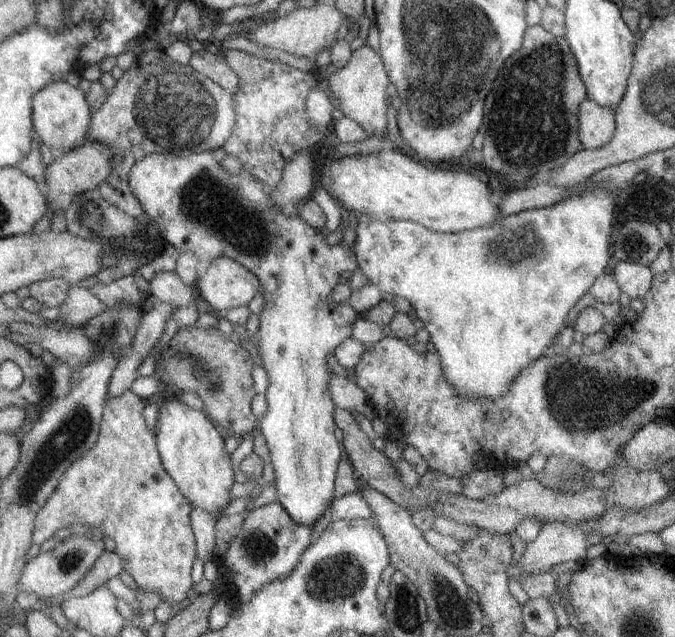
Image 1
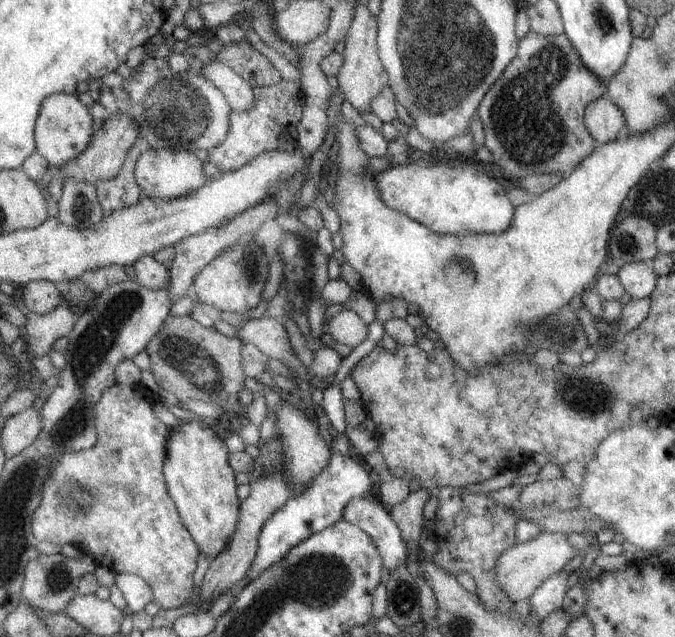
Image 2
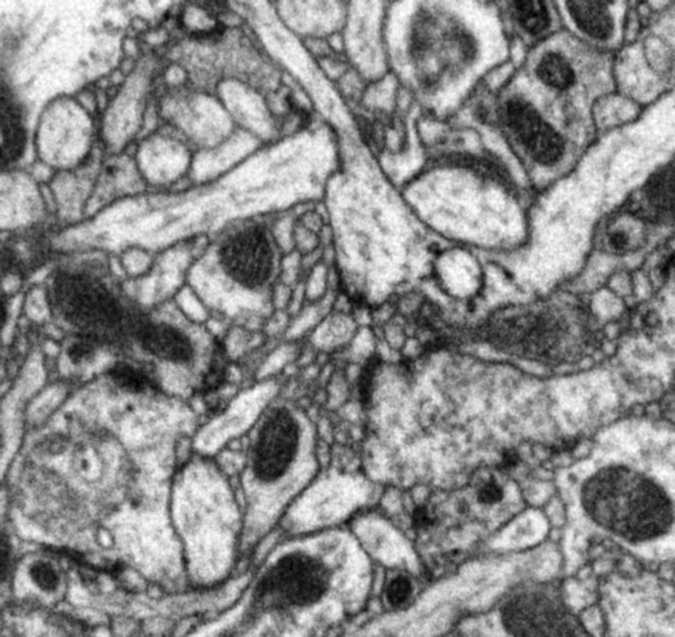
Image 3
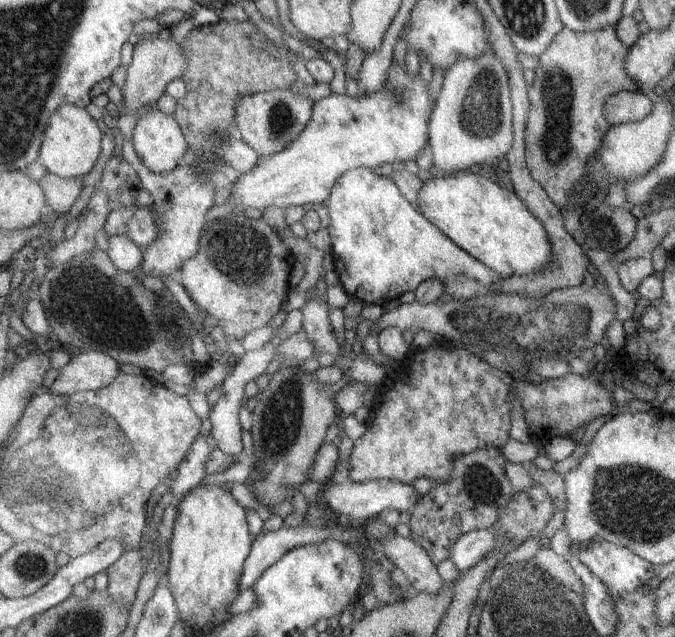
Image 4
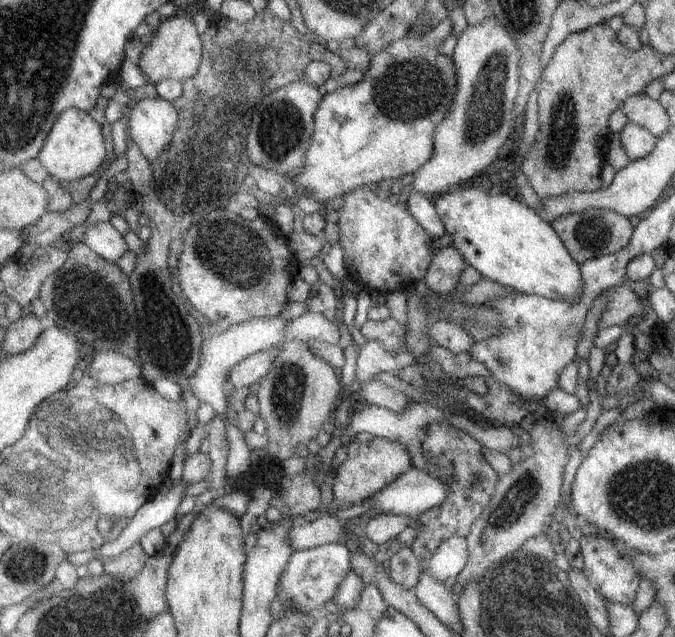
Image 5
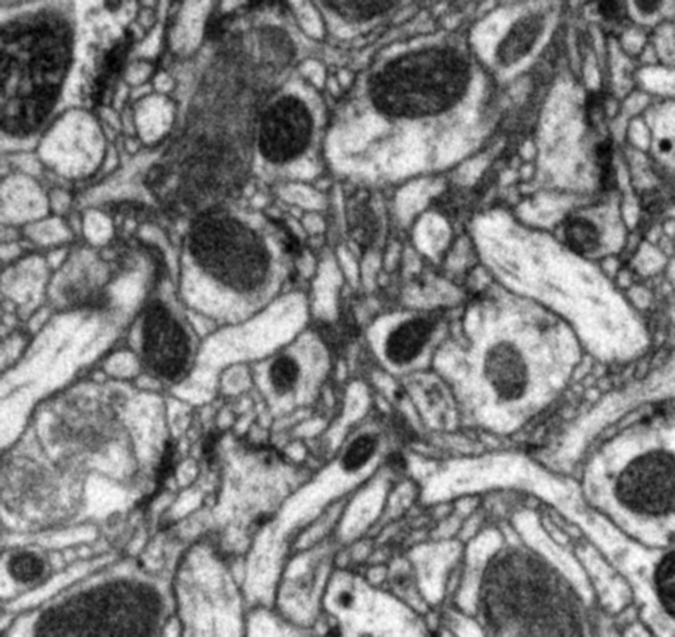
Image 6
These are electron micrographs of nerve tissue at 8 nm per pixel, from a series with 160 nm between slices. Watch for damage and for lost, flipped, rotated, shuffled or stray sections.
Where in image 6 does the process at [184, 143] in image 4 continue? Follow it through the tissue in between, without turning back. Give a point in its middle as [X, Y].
[155, 115]

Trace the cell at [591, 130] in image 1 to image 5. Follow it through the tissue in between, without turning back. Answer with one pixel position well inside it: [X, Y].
[640, 110]

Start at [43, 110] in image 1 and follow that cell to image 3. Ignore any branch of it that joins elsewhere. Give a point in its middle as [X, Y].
[67, 134]

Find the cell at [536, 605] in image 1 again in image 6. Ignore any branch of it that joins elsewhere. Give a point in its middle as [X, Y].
[670, 480]

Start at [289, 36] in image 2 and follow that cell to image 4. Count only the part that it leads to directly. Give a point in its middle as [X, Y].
[320, 6]

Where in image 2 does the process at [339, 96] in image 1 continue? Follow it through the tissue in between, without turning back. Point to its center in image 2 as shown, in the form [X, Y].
[363, 76]

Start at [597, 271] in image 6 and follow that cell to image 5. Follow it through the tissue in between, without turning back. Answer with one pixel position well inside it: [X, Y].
[507, 242]

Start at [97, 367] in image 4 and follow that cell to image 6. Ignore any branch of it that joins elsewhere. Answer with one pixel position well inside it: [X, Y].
[123, 364]

